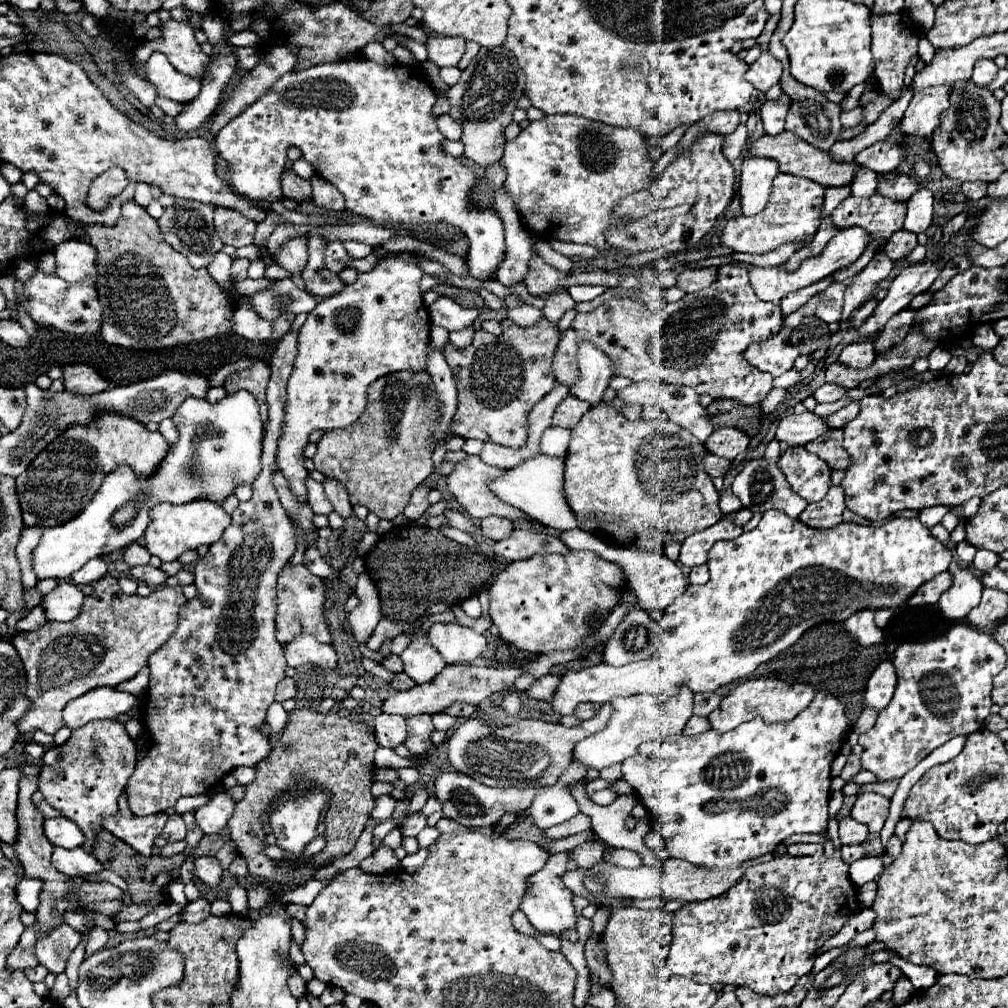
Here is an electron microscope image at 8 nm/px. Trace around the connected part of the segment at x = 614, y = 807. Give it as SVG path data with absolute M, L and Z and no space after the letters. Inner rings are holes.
M582 781L576 789L572 789L572 795L574 795L574 799L578 801L580 811L586 813L586 815L592 819L592 829L596 831L596 835L598 835L602 841L606 841L608 847L622 847L622 849L638 851L638 853L642 855L644 865L662 865L662 863L658 861L658 857L654 855L654 851L648 849L648 847L642 843L642 839L644 839L644 835L646 835L646 819L638 819L638 821L636 821L636 827L634 827L632 831L628 831L628 829L624 827L626 817L630 817L634 805L638 803L638 799L636 799L634 795L620 795L608 806L596 805L596 803L592 803L592 801L588 799L588 795L586 795L586 791L584 791L584 781Z

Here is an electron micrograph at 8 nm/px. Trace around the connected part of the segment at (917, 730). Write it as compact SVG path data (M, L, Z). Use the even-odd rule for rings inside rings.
M958 623L958 625L954 625L952 629L948 629L946 633L938 635L938 637L932 637L932 639L928 639L928 641L922 641L922 643L902 643L902 645L896 649L896 653L894 653L892 665L894 665L894 669L896 669L896 673L898 673L898 685L896 685L894 697L892 697L892 701L888 703L888 707L878 715L876 725L874 725L870 731L866 731L864 735L860 735L860 745L864 747L864 753L862 753L862 767L868 769L868 771L872 771L874 775L878 775L880 781L886 781L886 779L900 779L908 769L916 767L926 755L930 755L936 747L944 745L948 739L952 739L952 737L956 737L956 735L970 735L970 733L974 733L974 731L978 731L978 729L984 727L984 719L990 715L990 707L992 707L992 697L990 697L990 693L992 693L992 679L994 679L994 675L998 675L998 673L1004 669L1004 665L1006 665L1006 653L1004 653L1004 649L994 641L992 635L988 635L988 633L978 633L974 627L970 627L970 625L966 625L966 623Z

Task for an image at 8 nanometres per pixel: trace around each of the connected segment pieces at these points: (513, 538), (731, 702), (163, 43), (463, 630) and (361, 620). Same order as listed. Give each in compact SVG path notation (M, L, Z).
M516 529L510 537L494 545L494 555L506 561L522 561L526 557L534 557L542 553L566 553L566 551L568 547L562 545L558 537L522 531L522 529Z
M748 679L748 681L740 683L732 693L728 693L722 699L722 703L708 715L710 729L716 731L716 733L732 731L740 723L750 721L756 715L762 717L768 725L778 723L778 721L790 721L804 707L810 705L814 695L816 695L816 691L810 685L804 685L804 683L786 683L786 681L778 681L778 679Z
M170 19L168 23L162 23L160 29L162 29L160 39L148 41L142 47L138 47L138 51L134 55L134 67L142 69L142 65L148 61L148 57L154 51L160 51L170 59L174 69L178 69L184 75L198 77L202 81L202 77L206 77L208 55L204 55L200 51L200 45L194 39L192 25L188 21Z
M456 621L434 623L430 627L430 643L438 649L446 663L472 663L484 649L486 637Z
M360 573L354 593L362 599L362 603L348 615L348 625L356 641L366 643L382 617L378 589L366 573Z

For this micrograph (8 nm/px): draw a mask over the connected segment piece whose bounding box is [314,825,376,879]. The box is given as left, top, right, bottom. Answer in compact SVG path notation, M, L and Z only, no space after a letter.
M368 825L362 831L362 835L360 835L358 843L354 845L354 849L348 855L336 859L334 863L318 869L314 879L326 879L326 877L332 877L336 871L346 871L346 869L352 869L352 867L360 867L360 863L366 857L370 857L374 851L376 851L376 847L374 847L374 825Z

